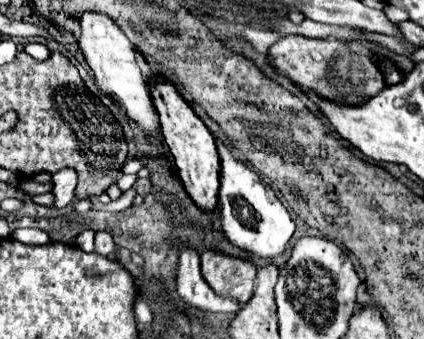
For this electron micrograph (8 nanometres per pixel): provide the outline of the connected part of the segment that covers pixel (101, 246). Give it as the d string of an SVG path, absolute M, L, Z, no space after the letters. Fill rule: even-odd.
M95 232L95 250L103 256L109 256L115 252L115 242L107 232Z

